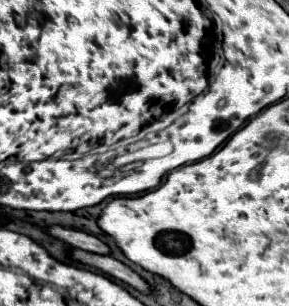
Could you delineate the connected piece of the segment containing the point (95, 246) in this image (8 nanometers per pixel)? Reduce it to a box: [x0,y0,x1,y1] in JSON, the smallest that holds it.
[47,226,111,256]

